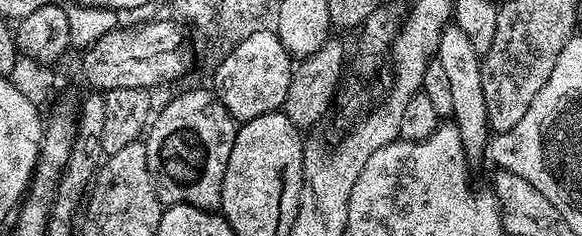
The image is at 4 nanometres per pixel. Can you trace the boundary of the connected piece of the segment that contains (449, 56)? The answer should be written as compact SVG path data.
M455 22L446 24L442 29L435 57L443 65L445 73L448 73L449 87L452 89L452 105L454 106L451 120L459 130L459 138L463 138L465 156L471 162L477 162L480 156L486 155L491 139L487 104L483 102L481 57L471 47L467 34L463 34L463 30L459 30L459 26Z

